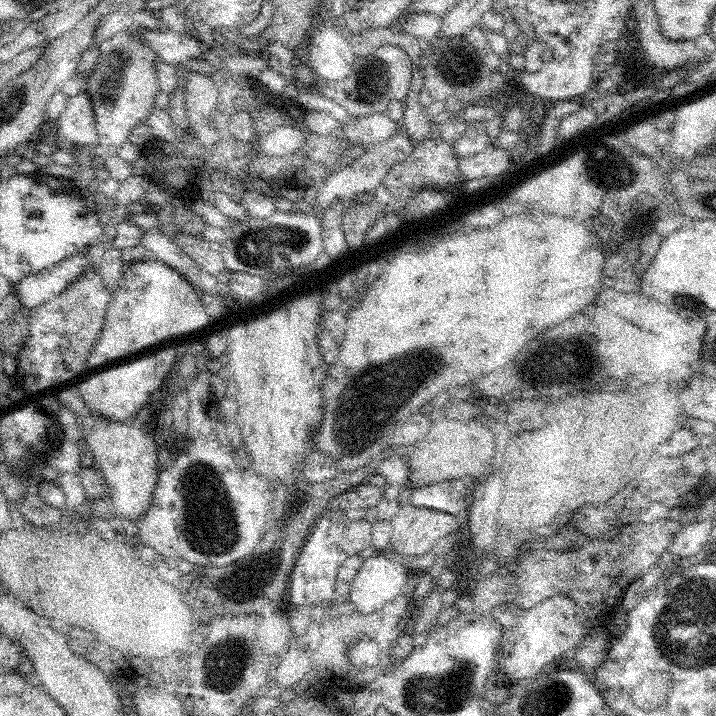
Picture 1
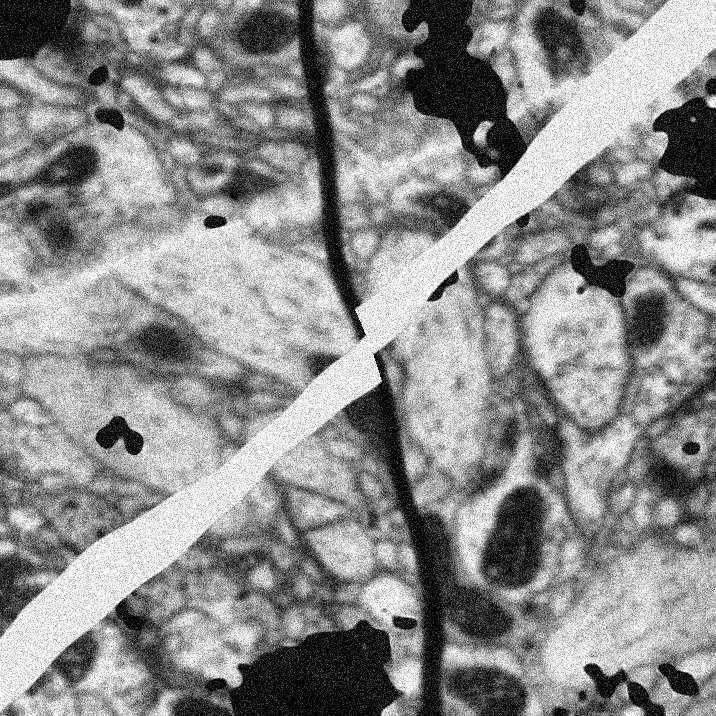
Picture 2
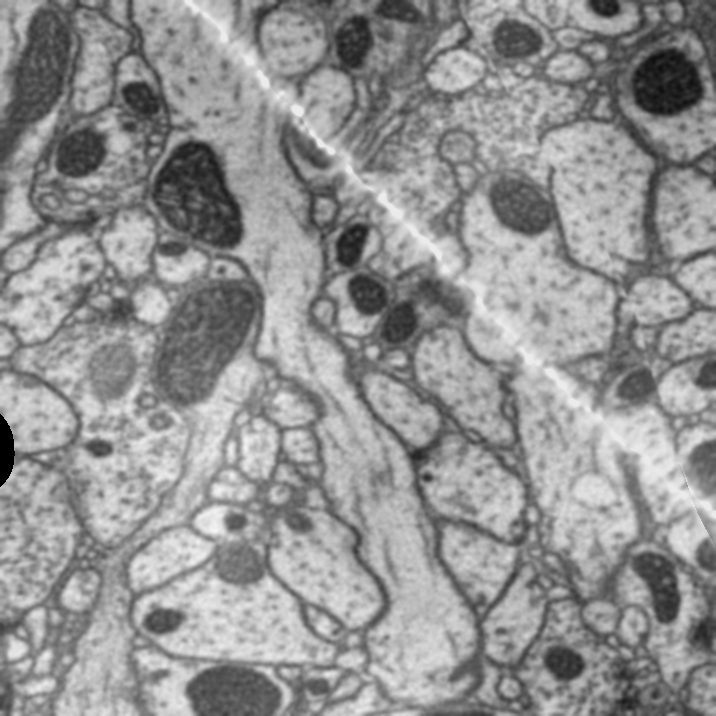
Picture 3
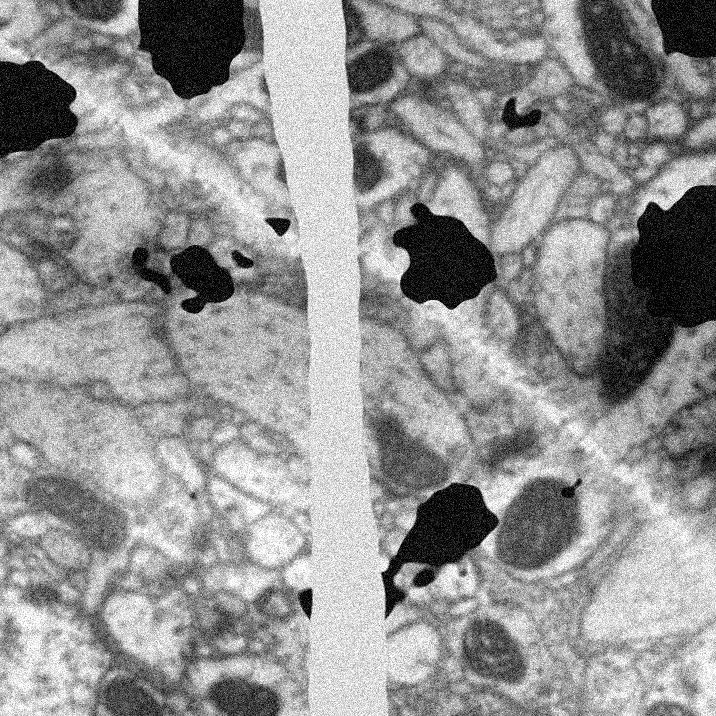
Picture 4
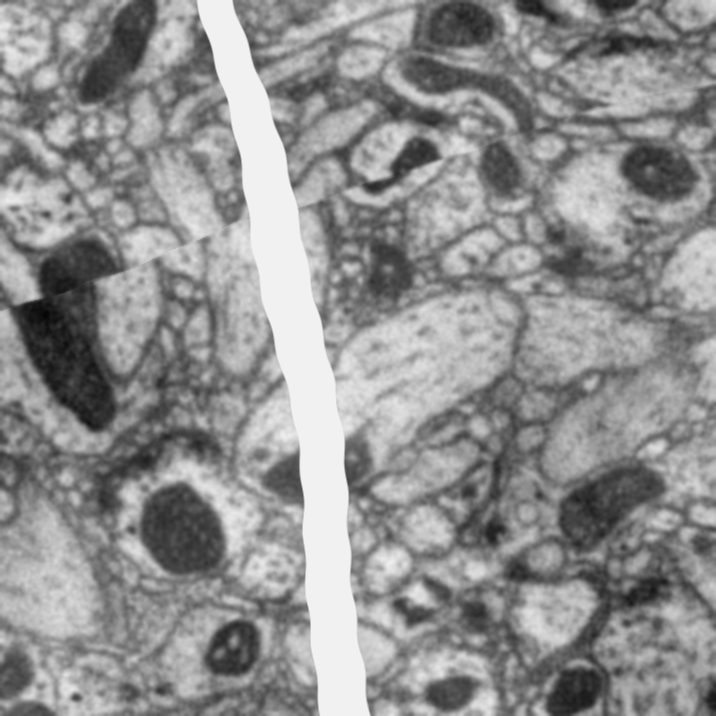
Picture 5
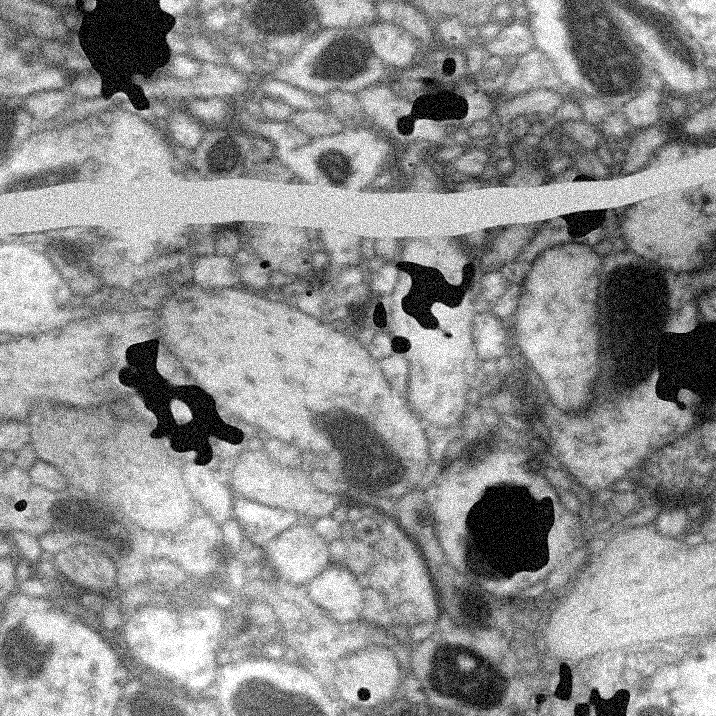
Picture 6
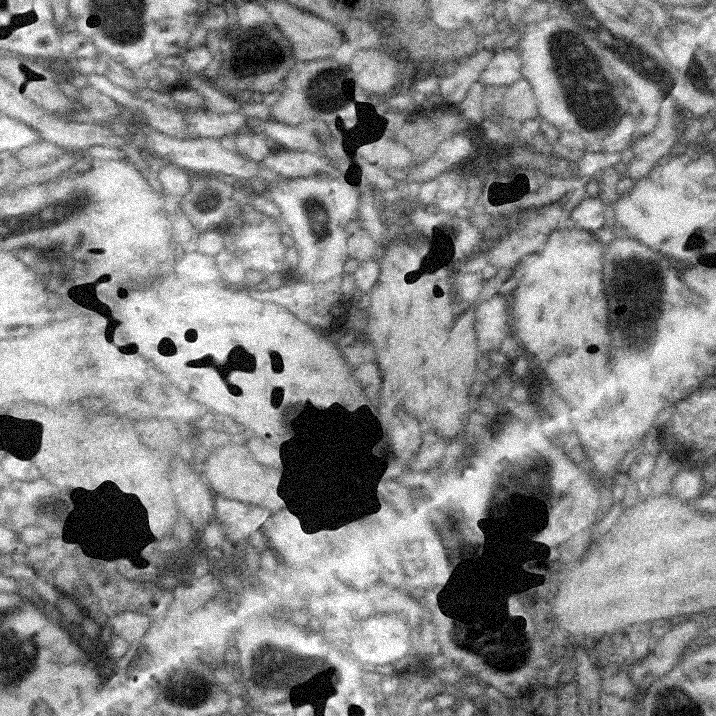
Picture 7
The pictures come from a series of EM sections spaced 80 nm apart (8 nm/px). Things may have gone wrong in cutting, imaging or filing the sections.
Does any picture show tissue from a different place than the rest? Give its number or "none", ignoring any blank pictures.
3

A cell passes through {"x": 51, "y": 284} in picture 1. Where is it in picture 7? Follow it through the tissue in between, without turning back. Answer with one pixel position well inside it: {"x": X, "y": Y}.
{"x": 705, "y": 281}

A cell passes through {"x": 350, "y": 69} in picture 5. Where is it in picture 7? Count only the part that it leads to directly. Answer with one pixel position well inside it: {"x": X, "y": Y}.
{"x": 376, "y": 72}

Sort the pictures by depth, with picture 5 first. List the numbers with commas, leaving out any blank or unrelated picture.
5, 4, 6, 7, 2, 1

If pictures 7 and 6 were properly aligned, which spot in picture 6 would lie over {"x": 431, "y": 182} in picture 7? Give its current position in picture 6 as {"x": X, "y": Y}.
{"x": 449, "y": 147}

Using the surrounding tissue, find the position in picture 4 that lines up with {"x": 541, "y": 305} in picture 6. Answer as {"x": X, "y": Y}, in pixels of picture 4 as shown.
{"x": 554, "y": 282}

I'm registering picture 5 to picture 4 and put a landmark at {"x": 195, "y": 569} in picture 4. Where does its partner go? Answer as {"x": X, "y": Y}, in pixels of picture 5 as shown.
{"x": 505, "y": 561}

